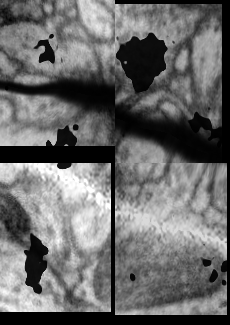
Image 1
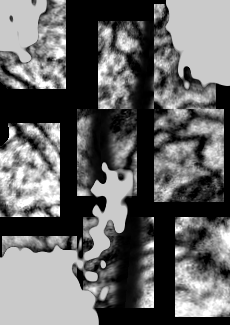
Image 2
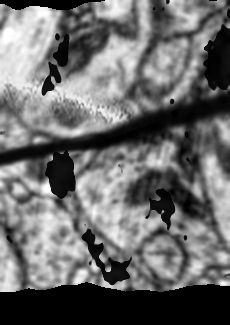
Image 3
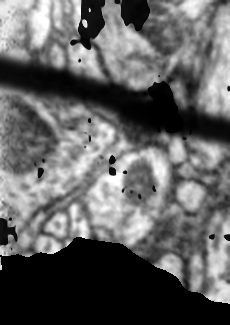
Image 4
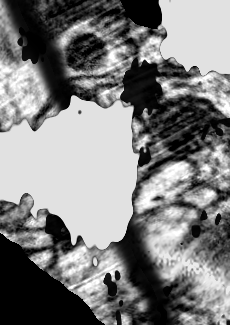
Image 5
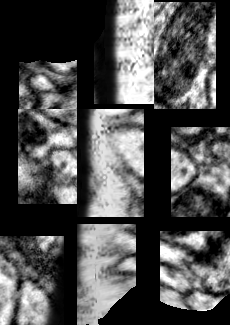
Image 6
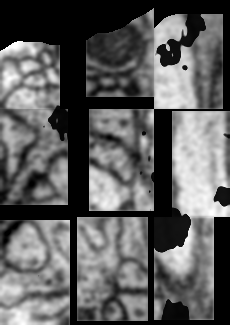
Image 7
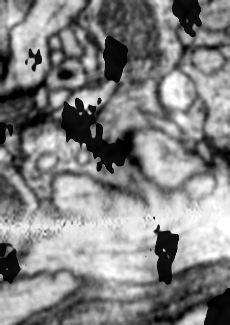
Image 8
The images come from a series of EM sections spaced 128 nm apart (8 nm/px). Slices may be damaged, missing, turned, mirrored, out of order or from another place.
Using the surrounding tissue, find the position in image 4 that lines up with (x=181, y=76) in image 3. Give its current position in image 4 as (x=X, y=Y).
(x=63, y=37)

